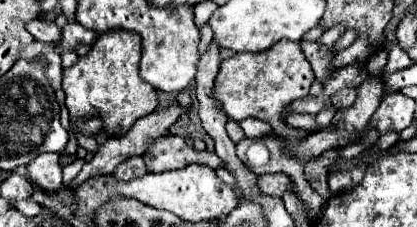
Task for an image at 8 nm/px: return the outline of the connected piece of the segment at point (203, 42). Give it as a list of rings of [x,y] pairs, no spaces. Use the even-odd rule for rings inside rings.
[[[207,24],[200,30],[200,43],[198,45],[200,55],[206,53],[212,40],[213,40],[213,31],[210,25]]]

